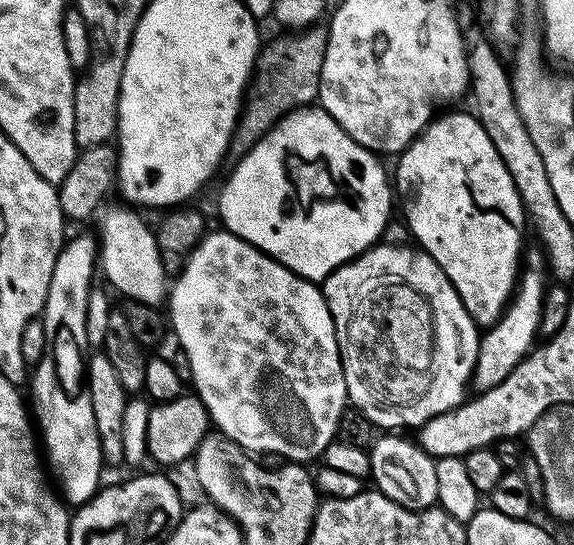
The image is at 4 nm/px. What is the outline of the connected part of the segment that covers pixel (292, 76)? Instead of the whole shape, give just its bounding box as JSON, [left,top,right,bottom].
[226,24,328,164]

